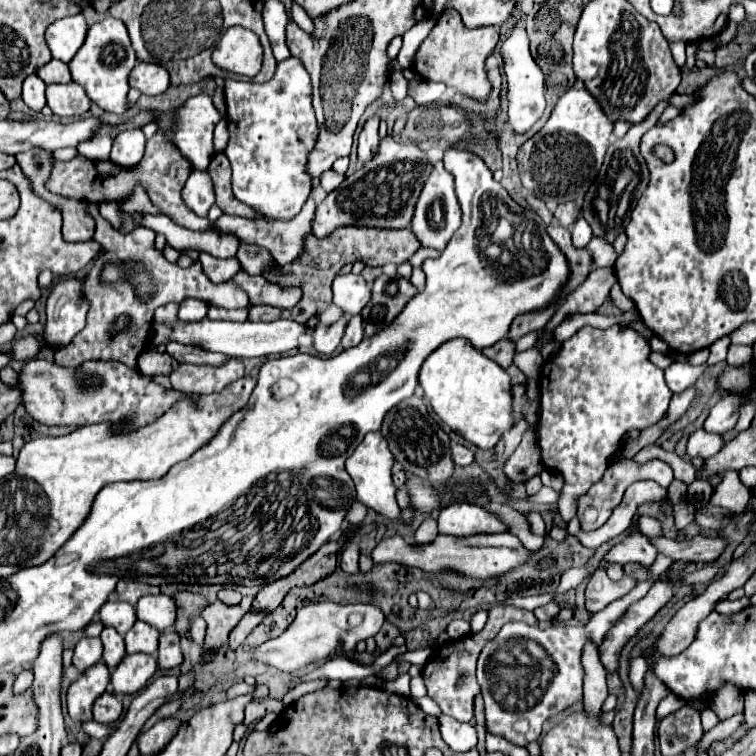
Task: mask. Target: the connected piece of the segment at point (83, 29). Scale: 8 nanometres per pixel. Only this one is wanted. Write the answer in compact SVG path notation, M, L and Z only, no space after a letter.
M83 14L67 16L53 22L45 32L45 40L51 54L63 62L71 62L71 58L83 46L87 30L89 28Z

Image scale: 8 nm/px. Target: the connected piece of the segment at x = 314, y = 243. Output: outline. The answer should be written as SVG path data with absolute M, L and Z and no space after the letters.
M339 226L329 238L315 238L313 234L307 236L305 248L297 260L285 266L273 266L263 270L263 278L281 286L281 288L301 288L303 296L293 309L275 308L275 306L253 306L249 312L249 320L257 322L271 322L271 320L287 319L305 324L311 316L321 316L332 304L331 285L339 270L349 262L367 262L371 266L383 266L387 262L403 264L407 262L417 250L421 242L411 232L411 228L401 230L385 230L385 228L367 228L367 226Z

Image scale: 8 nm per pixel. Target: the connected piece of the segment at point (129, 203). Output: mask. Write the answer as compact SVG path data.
M135 186L133 194L127 200L119 202L119 208L127 214L133 214L133 212L143 212L143 214L153 214L153 216L161 214L155 206L151 206L151 200L149 200L149 196L145 194L145 190L141 186Z

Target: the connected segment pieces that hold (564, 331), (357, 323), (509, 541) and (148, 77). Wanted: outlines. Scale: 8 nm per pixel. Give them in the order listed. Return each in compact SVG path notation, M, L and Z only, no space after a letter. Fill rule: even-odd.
M623 312L621 316L601 316L601 314L571 314L567 316L553 332L553 340L555 342L565 342L567 338L571 338L579 328L583 326L595 326L595 328L611 328L615 324L631 324L637 322L639 314L633 312Z
M353 316L349 320L349 324L347 324L347 330L345 330L345 336L341 340L341 346L351 348L351 346L357 346L361 340L363 340L363 318Z
M493 534L493 536L469 536L469 538L455 538L455 536L437 536L435 542L425 546L409 546L401 536L393 536L381 540L373 550L373 562L401 562L405 566L415 566L425 572L443 572L455 570L467 578L491 578L503 574L511 568L519 568L527 562L533 552L523 548L517 536L513 534Z
M139 62L129 76L129 86L139 88L141 94L163 94L169 84L169 72L161 64Z

